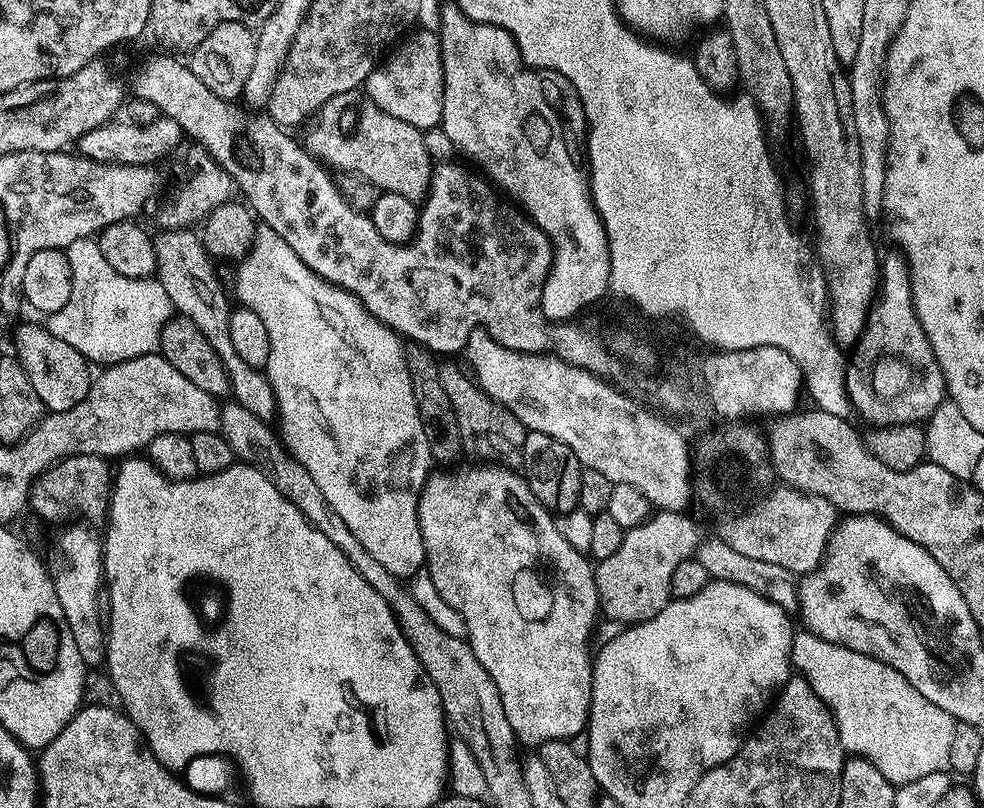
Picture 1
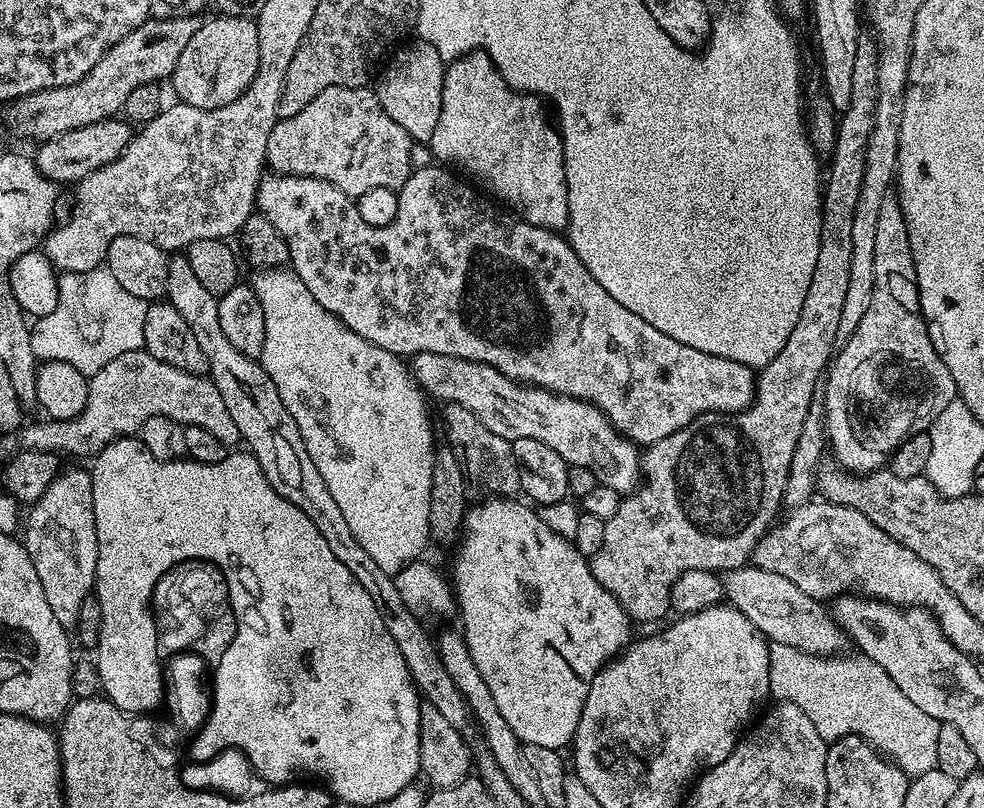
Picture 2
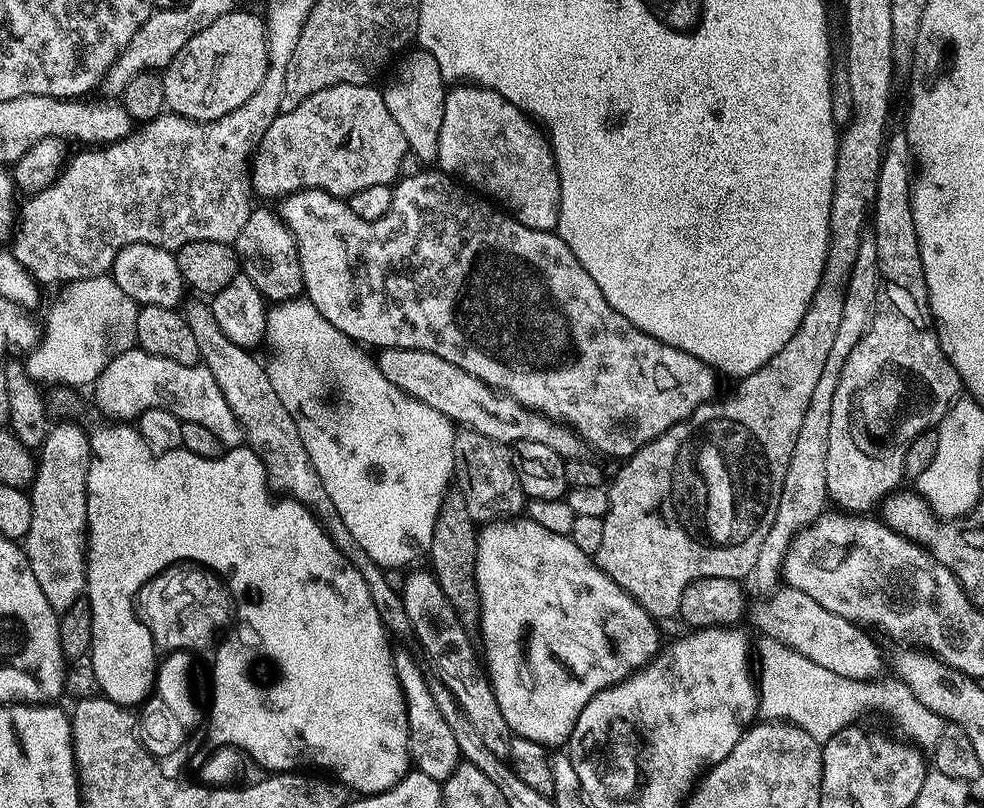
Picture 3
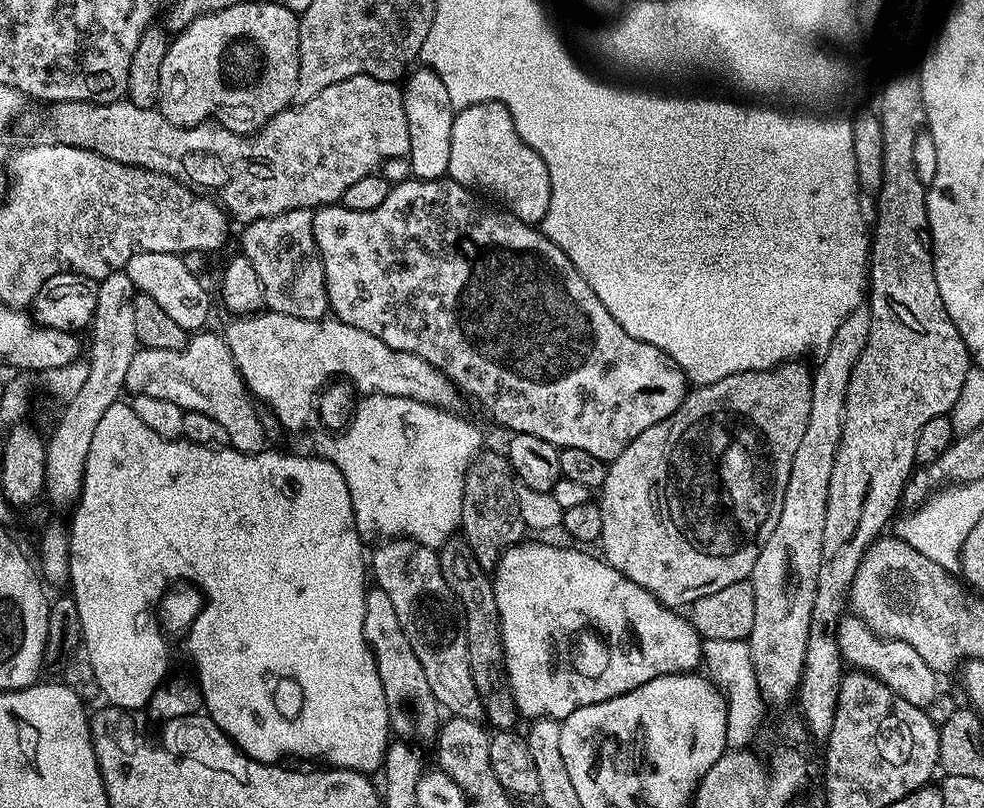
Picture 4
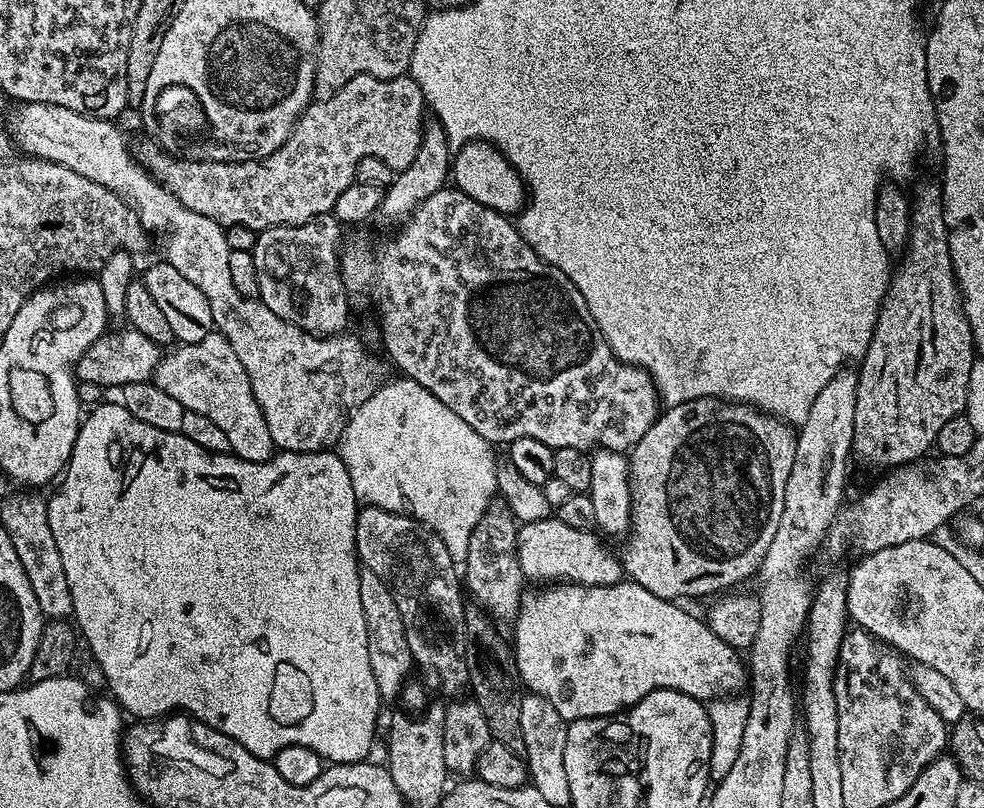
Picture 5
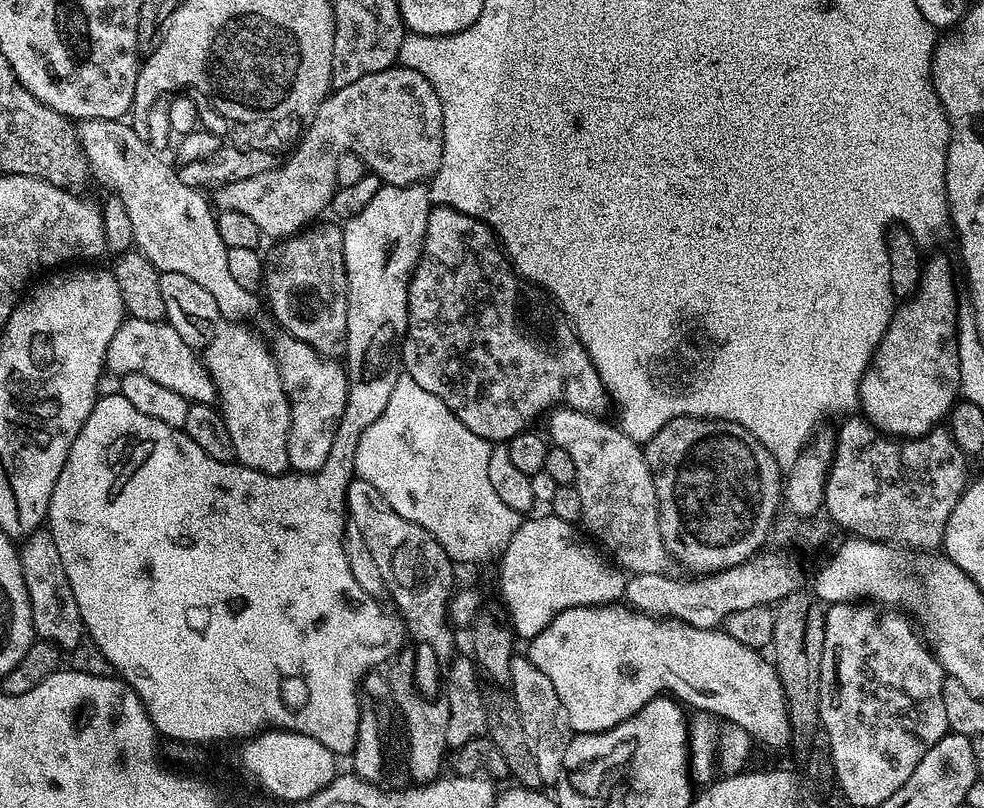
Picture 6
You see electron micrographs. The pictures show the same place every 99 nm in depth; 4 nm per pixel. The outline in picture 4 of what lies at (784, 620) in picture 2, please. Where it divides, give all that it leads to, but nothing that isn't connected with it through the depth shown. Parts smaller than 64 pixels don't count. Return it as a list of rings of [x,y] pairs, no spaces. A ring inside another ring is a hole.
[[[855,614],[845,615],[836,625],[834,635],[840,647],[841,661],[845,665],[877,676],[882,683],[890,686],[890,690],[894,690],[894,694],[906,698],[906,702],[914,706],[928,710],[936,703],[938,674],[930,666],[926,666],[926,662],[922,662],[922,657],[918,650],[914,650],[914,646],[906,646],[906,642],[897,640],[885,640],[876,632],[872,632],[863,618]]]

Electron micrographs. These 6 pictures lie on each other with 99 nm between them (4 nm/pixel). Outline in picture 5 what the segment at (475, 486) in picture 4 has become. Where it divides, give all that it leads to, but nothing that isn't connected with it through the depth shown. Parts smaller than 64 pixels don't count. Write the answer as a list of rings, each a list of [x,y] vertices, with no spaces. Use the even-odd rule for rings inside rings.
[[[489,507],[470,534],[470,546],[466,546],[466,558],[462,562],[462,584],[467,595],[471,599],[473,596],[475,607],[484,609],[490,619],[500,626],[515,625],[525,587],[523,584],[526,584],[520,570],[520,555],[516,553],[517,531],[518,522],[507,508]]]

